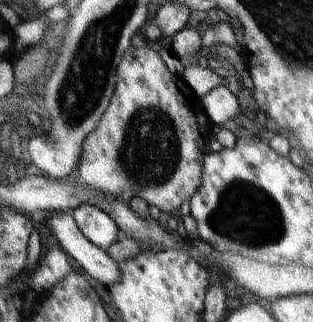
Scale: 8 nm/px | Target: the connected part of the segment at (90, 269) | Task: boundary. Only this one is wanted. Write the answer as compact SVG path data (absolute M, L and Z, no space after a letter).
M71 213L50 214L45 224L54 232L63 251L84 270L84 273L107 287L124 278L116 266L117 262L80 232Z

